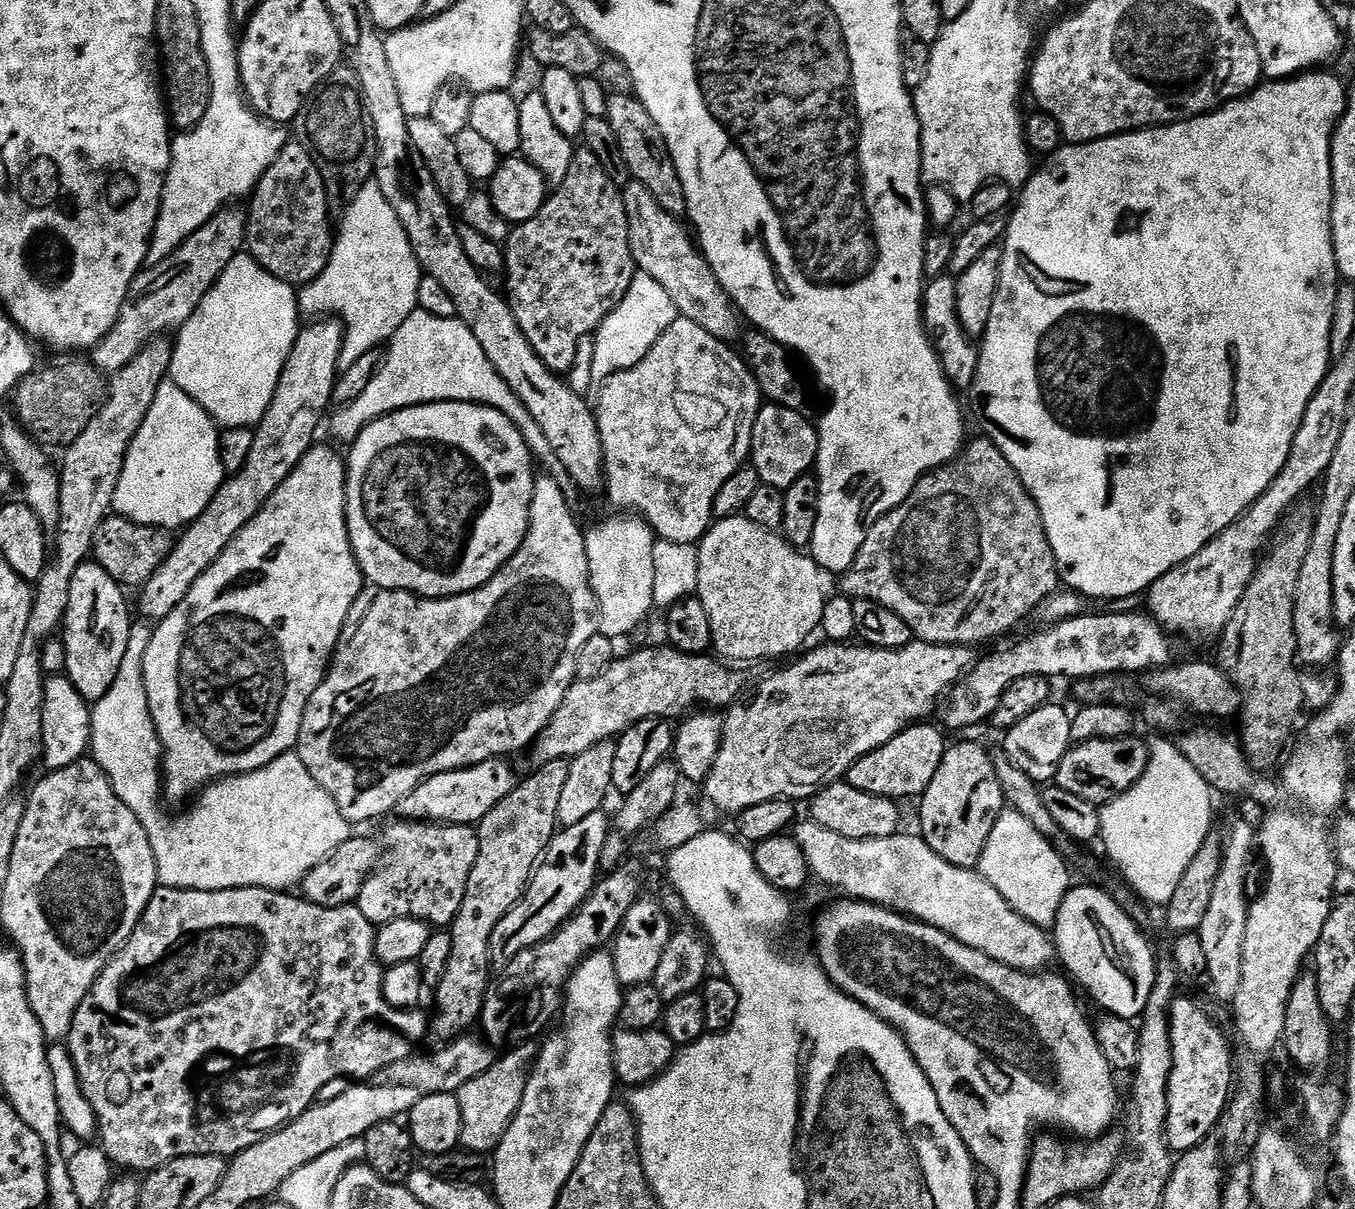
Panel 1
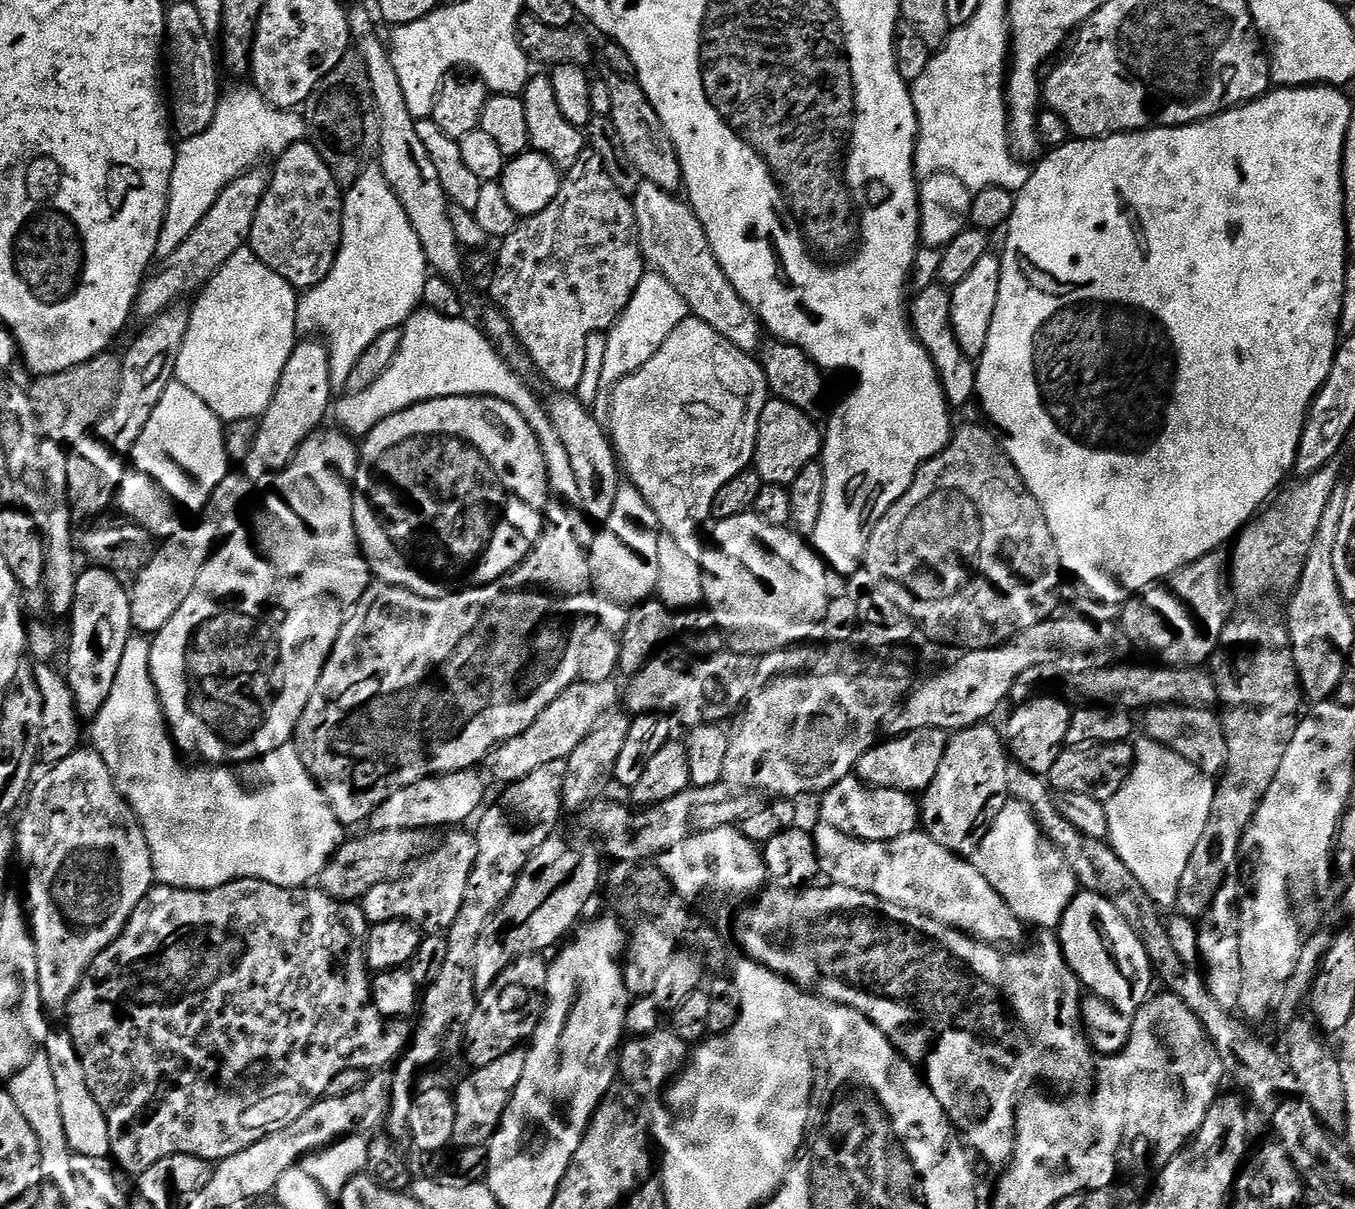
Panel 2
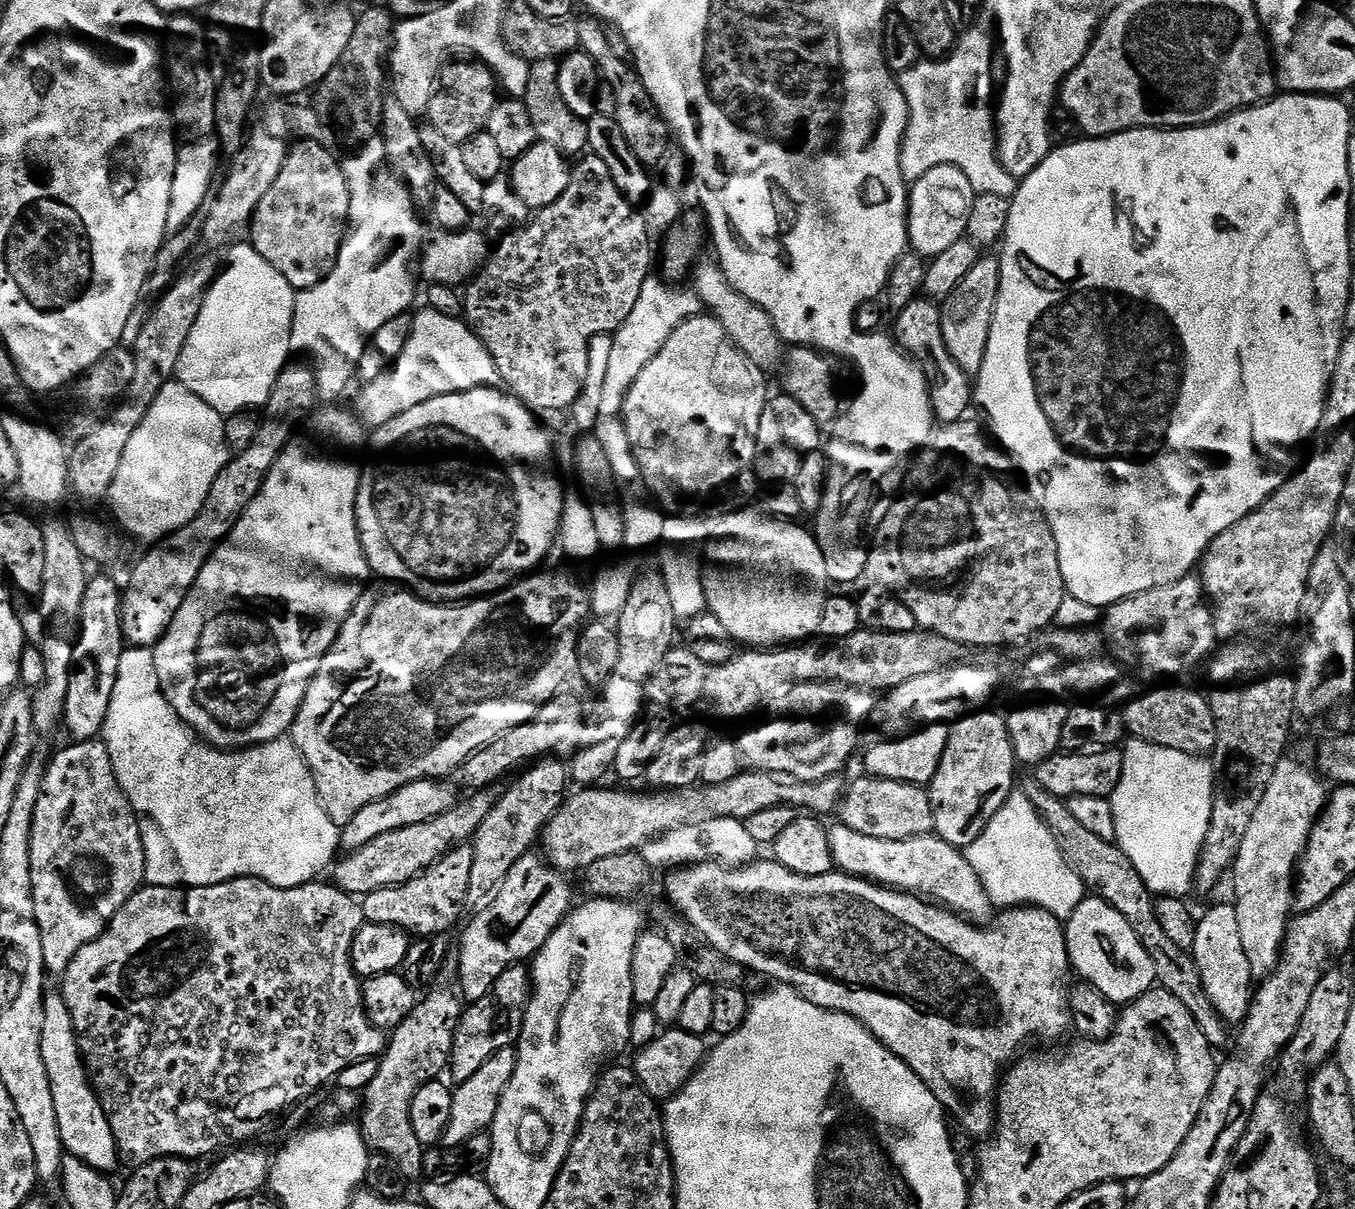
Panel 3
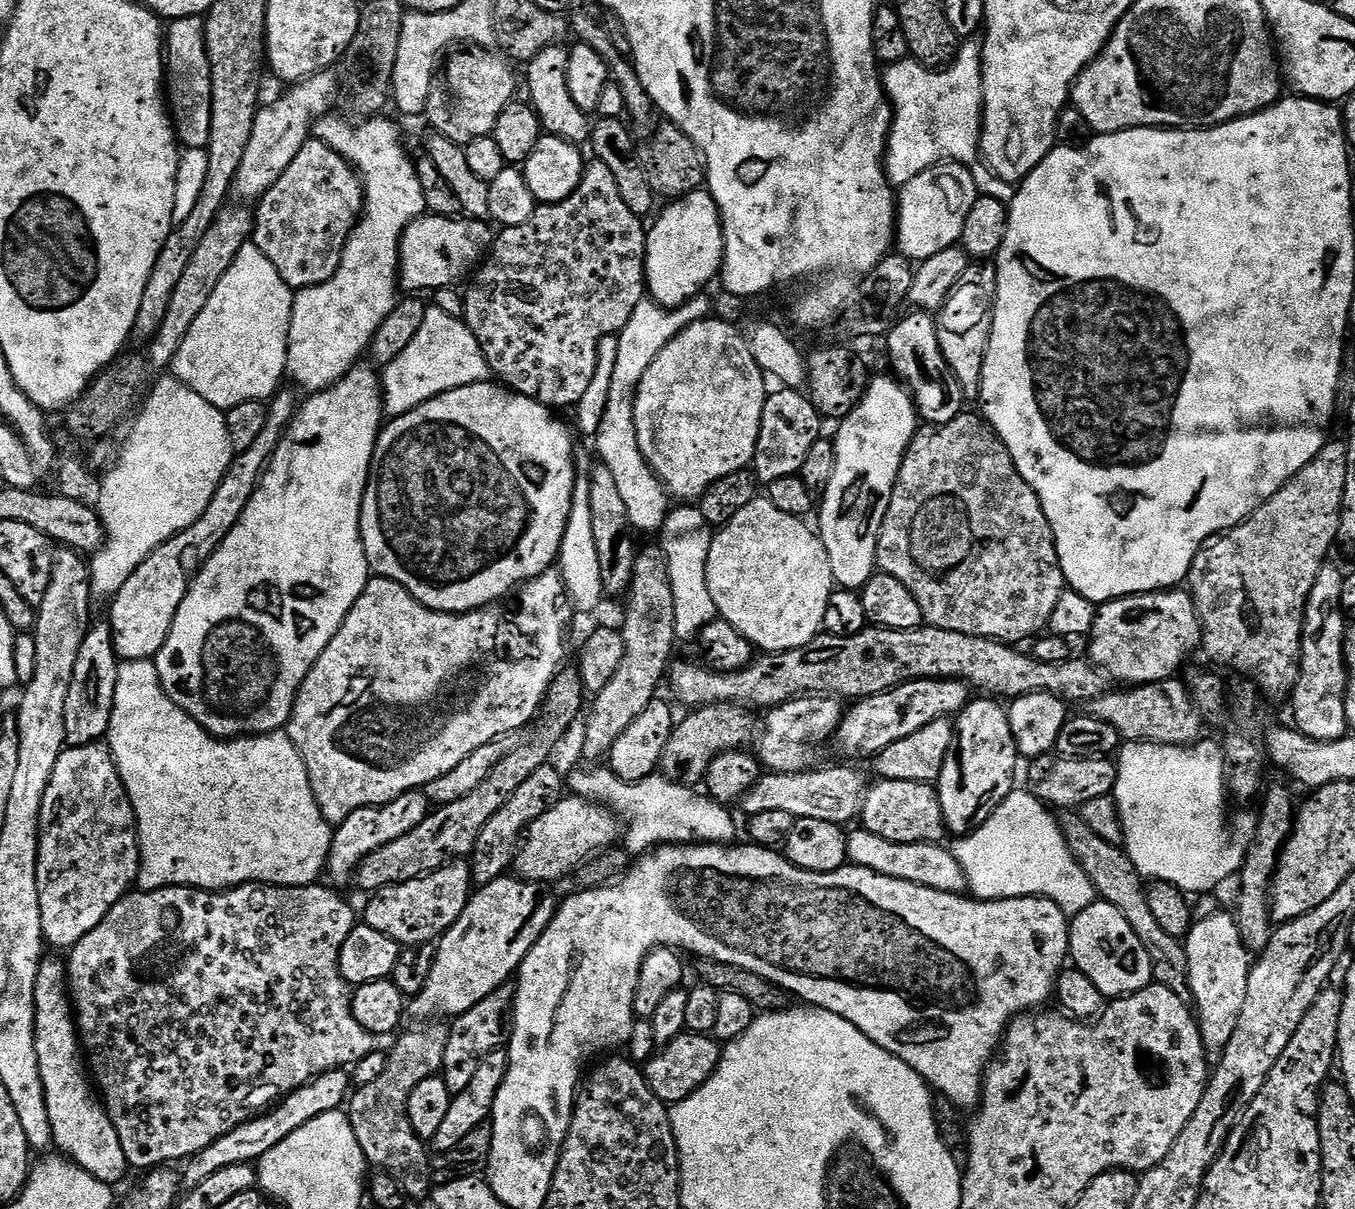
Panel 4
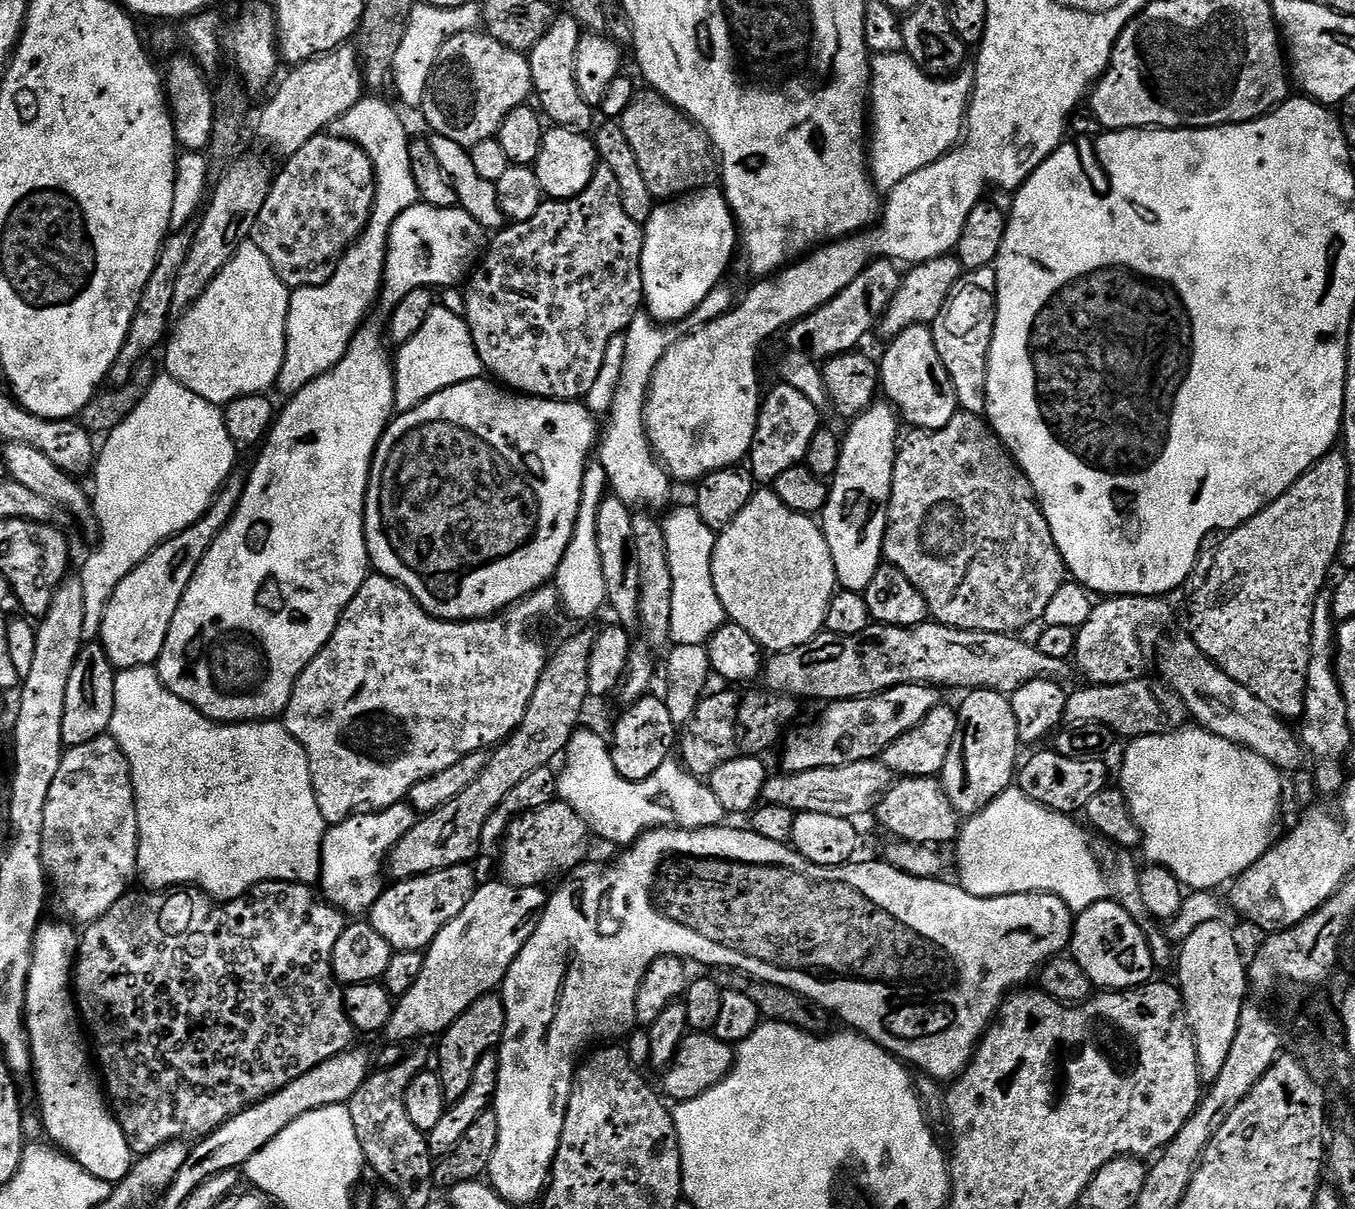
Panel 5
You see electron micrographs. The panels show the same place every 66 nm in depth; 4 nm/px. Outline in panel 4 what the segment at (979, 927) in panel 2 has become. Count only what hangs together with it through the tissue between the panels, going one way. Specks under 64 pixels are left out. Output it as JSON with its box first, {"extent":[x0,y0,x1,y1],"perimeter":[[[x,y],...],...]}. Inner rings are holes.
{"extent":[848,830,968,893],"perimeter":[[[858,830],[848,836],[848,859],[857,868],[869,868],[883,876],[914,882],[918,886],[930,886],[943,892],[963,893],[968,887],[966,874],[958,866],[955,851],[948,852],[943,843],[903,844],[887,841],[865,830]]]}

